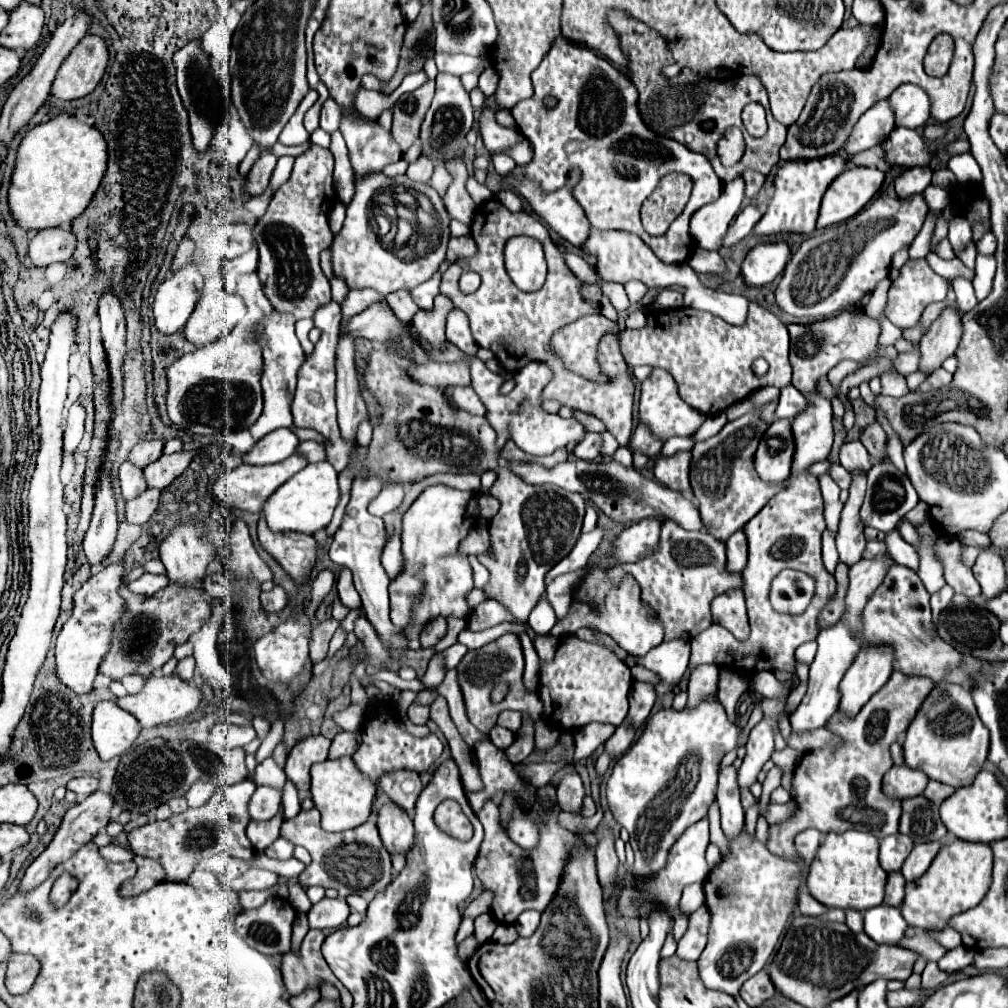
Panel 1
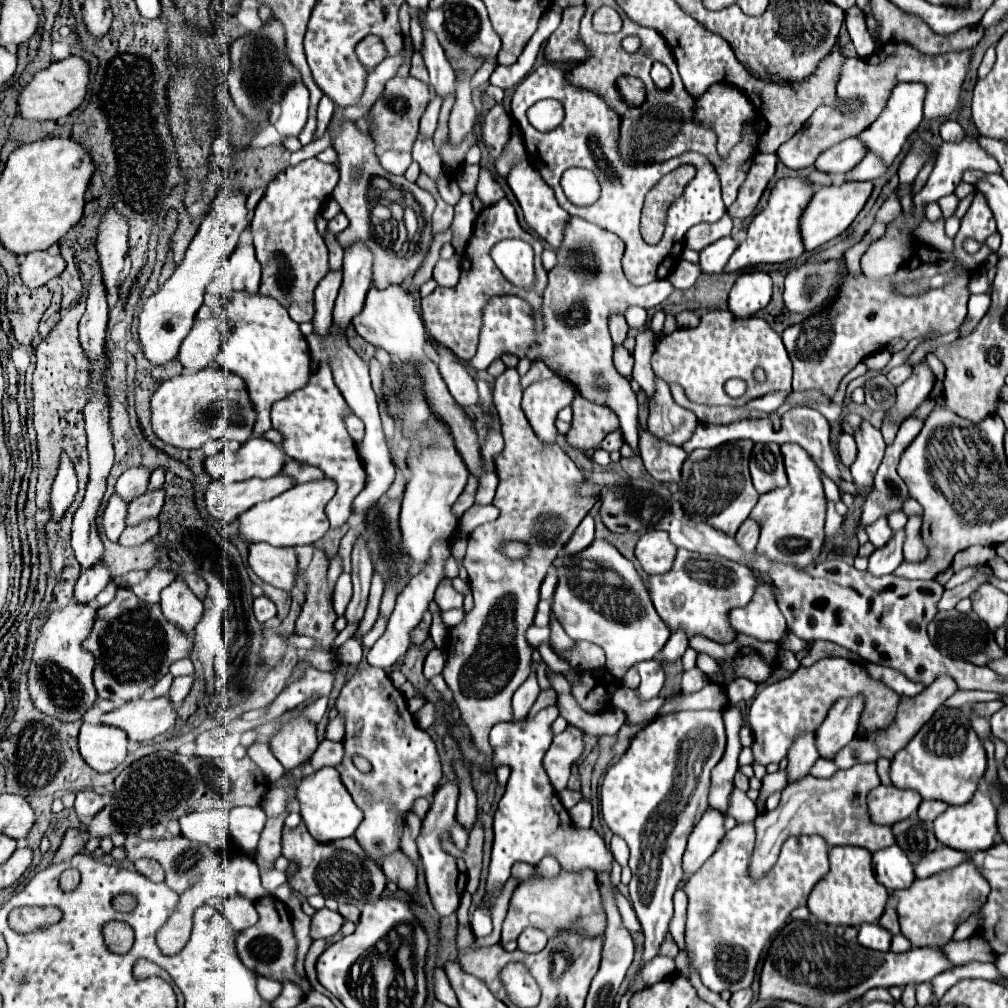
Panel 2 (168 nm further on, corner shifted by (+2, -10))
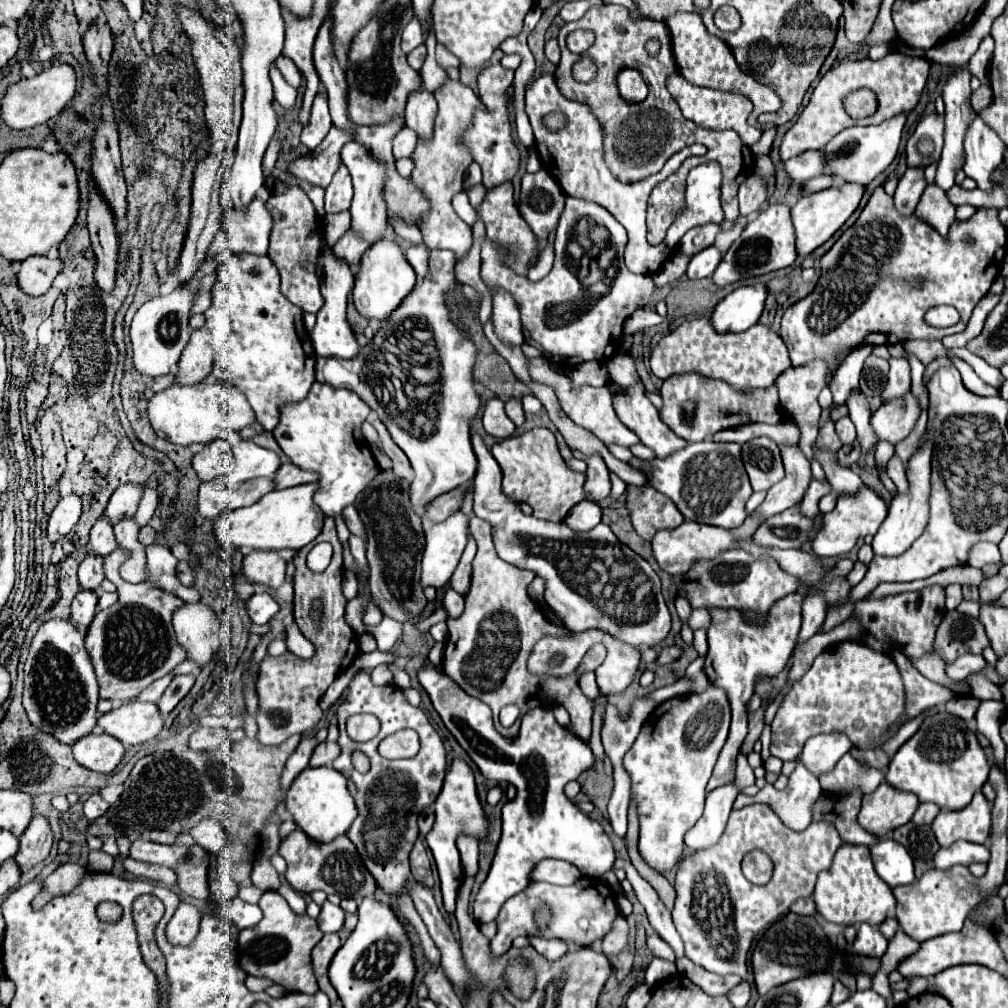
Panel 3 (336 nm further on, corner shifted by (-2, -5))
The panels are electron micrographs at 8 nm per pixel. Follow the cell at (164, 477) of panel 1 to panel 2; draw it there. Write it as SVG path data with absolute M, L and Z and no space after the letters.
M157 488L157 492L145 492L137 500L129 504L129 516L127 516L127 526L139 524L145 518L157 516L161 512L161 506L165 502L165 488Z

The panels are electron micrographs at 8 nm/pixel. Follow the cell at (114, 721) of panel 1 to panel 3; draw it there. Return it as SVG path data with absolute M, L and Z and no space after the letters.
M95 731L73 743L73 757L85 769L97 773L111 773L123 759L123 745L119 739Z

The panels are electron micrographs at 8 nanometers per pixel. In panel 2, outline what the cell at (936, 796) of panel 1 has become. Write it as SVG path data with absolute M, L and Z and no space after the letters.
M923 800L921 806L919 806L919 810L917 810L917 816L921 820L929 822L929 820L935 820L945 810L947 810L947 804L941 802L941 800Z

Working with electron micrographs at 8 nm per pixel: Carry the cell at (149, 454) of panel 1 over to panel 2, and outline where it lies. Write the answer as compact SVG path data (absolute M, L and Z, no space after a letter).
M133 466L127 472L123 472L115 484L115 492L119 496L123 496L127 502L131 502L133 498L141 496L147 486L149 486L149 476L151 470L145 466Z

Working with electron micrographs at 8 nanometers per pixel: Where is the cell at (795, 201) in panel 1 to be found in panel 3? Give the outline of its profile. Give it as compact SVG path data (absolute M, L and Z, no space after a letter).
M779 201L775 205L769 205L765 211L761 211L757 219L753 219L743 229L743 235L739 235L739 239L723 255L717 271L711 275L711 281L717 287L723 287L735 281L745 281L745 279L753 279L753 277L759 277L777 269L785 269L795 259L797 259L795 231L793 231L793 223L789 217L789 207L783 201Z

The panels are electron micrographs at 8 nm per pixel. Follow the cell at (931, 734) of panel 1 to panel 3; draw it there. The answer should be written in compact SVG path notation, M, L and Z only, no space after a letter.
M939 711L937 715L925 717L919 731L895 753L889 761L885 781L893 789L917 795L921 803L937 803L941 809L959 811L971 801L973 793L983 787L987 775L989 759L975 733L963 719Z

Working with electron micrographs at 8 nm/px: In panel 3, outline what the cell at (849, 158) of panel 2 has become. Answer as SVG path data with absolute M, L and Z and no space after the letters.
M805 151L805 153L785 161L783 165L785 165L785 171L791 177L791 181L799 183L799 181L821 175L825 169L825 157L821 155L821 151Z

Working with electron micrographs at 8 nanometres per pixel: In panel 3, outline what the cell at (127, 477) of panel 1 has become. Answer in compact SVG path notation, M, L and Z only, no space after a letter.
M99 517L97 523L91 529L91 541L89 541L89 555L109 555L111 551L117 549L117 541L113 535L113 525L105 517Z

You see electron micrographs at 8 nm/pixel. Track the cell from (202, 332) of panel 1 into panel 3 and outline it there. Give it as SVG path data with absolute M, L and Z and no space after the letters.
M197 329L191 333L191 339L177 367L179 371L175 375L175 381L179 385L195 385L211 375L213 347L211 347L211 333L207 329Z

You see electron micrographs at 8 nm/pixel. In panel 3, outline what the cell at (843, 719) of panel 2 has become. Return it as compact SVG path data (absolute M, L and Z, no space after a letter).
M829 733L829 735L817 735L817 737L811 737L801 755L797 757L801 763L805 763L805 767L821 777L825 773L829 773L837 761L851 749L851 741L843 735L843 733Z

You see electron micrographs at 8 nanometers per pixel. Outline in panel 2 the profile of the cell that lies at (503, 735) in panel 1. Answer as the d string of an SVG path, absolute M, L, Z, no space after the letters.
M557 706L543 708L533 720L521 720L521 722L501 722L501 738L493 738L493 758L481 756L473 744L471 736L465 728L453 728L451 734L459 742L459 748L465 752L469 760L473 760L483 772L487 772L491 766L509 764L511 766L511 778L507 782L507 790L503 798L497 804L495 812L495 842L491 852L491 866L489 866L489 878L487 878L487 894L479 906L479 910L471 918L471 930L477 938L489 936L491 916L487 912L487 900L489 894L497 894L501 886L511 876L511 866L515 862L527 862L527 864L539 864L539 860L547 854L553 854L559 864L565 870L583 870L591 868L595 872L609 872L611 870L611 852L607 850L603 838L593 830L581 830L573 826L567 810L559 802L559 796L555 788L551 786L545 768L543 768L543 756L551 746L551 722L559 716Z

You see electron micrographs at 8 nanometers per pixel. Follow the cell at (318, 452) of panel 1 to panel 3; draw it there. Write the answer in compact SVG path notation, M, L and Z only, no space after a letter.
M285 463L281 465L281 471L277 471L273 483L277 483L275 489L285 489L285 487L295 487L295 485L303 485L303 483L315 483L317 475L311 471L303 471L299 467L295 467L293 463Z

